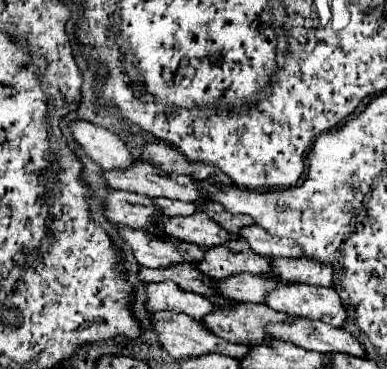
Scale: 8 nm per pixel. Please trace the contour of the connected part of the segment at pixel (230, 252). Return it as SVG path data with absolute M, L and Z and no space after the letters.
M233 237L223 245L207 247L203 259L195 261L193 265L199 267L199 271L211 279L225 279L227 275L235 275L235 273L273 275L267 259L269 257L251 251L247 241Z

